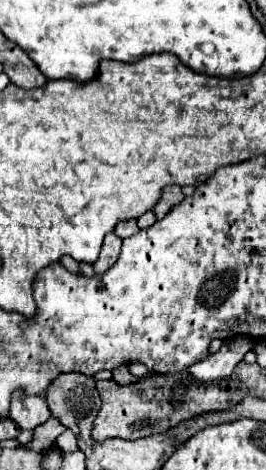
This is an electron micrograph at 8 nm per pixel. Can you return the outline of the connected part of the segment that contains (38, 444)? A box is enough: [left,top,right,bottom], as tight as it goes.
[27,417,65,453]

